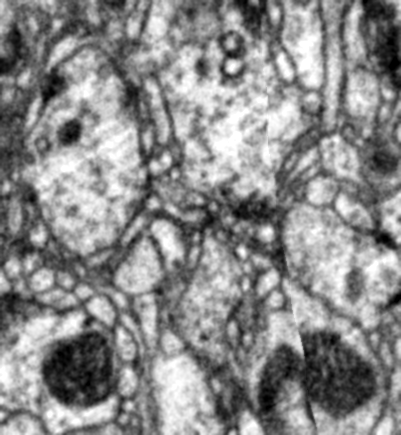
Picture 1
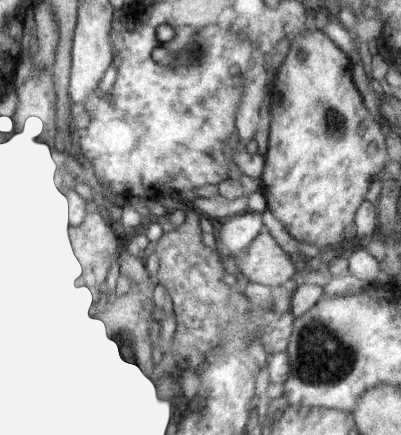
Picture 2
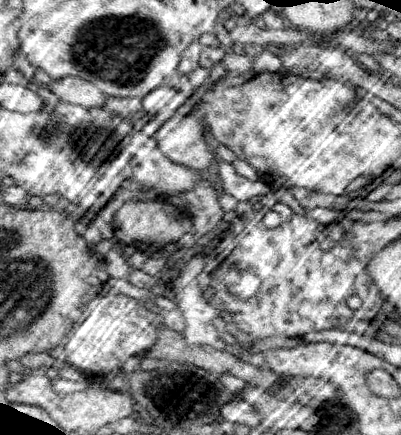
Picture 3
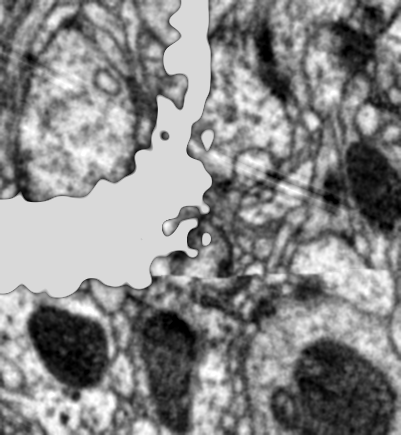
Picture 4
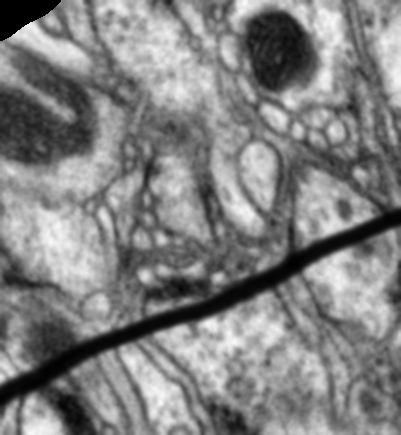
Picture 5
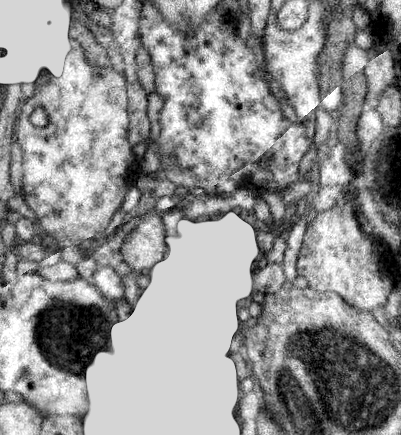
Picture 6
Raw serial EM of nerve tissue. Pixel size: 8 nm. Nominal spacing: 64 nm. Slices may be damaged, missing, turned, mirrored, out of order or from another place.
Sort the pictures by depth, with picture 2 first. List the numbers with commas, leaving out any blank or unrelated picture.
2, 1, 5, 6, 3, 4

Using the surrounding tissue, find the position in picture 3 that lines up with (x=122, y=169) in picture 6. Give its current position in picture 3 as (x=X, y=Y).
(x=278, y=172)

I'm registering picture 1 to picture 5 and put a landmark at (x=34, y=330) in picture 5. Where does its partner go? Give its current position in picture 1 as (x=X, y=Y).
(x=392, y=192)

